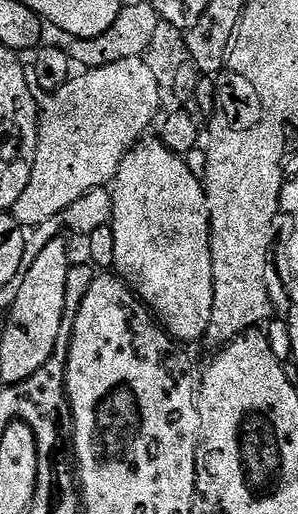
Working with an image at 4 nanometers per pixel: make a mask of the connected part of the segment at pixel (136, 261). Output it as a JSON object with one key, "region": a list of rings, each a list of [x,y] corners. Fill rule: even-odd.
{"region":[[[143,138],[131,147],[130,152],[120,161],[120,169],[112,184],[112,194],[114,196],[114,214],[112,216],[112,226],[114,228],[114,265],[113,270],[119,279],[150,308],[156,316],[159,324],[164,328],[167,335],[179,344],[194,343],[201,340],[206,334],[210,318],[212,317],[212,297],[214,296],[214,282],[212,281],[212,253],[210,252],[210,214],[206,204],[206,189],[203,180],[198,179],[188,169],[183,156],[172,153],[162,143],[161,138]]]}

